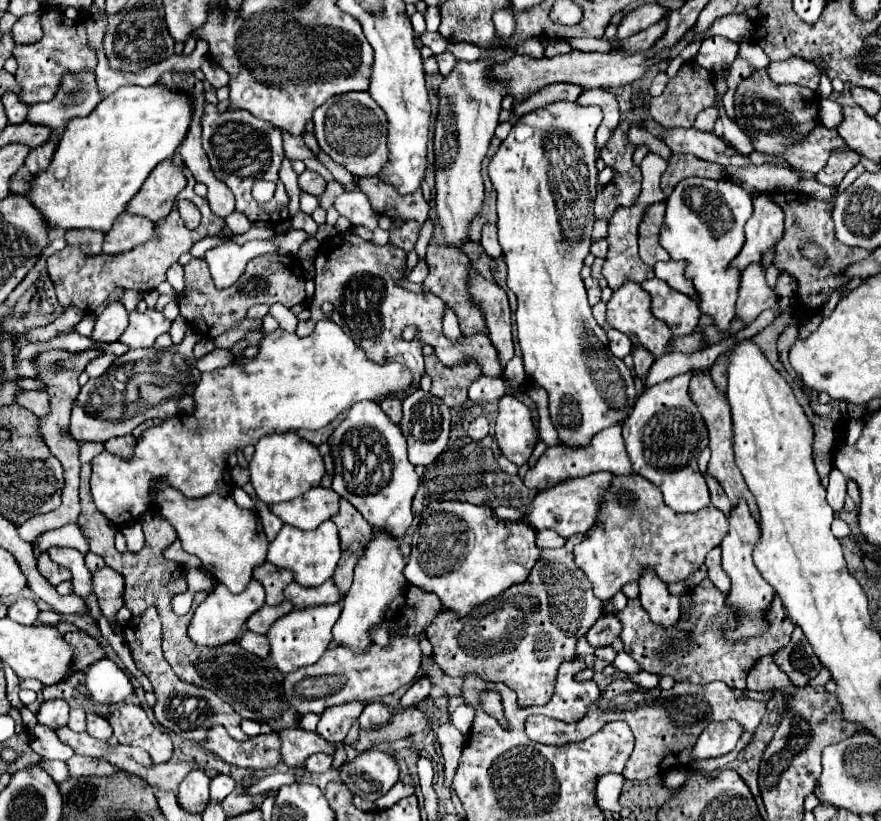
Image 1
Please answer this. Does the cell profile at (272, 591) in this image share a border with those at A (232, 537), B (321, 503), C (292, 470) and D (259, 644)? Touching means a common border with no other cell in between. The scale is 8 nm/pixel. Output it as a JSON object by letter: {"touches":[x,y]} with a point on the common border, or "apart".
{"A":{"touches":[257,567]},"B":"apart","C":"apart","D":"apart"}

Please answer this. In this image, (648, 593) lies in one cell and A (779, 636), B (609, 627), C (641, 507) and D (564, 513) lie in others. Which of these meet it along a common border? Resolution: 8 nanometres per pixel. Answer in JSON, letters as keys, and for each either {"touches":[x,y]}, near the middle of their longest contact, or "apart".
{"A":{"touches":[653,621]},"B":"apart","C":{"touches":[655,572]},"D":"apart"}

